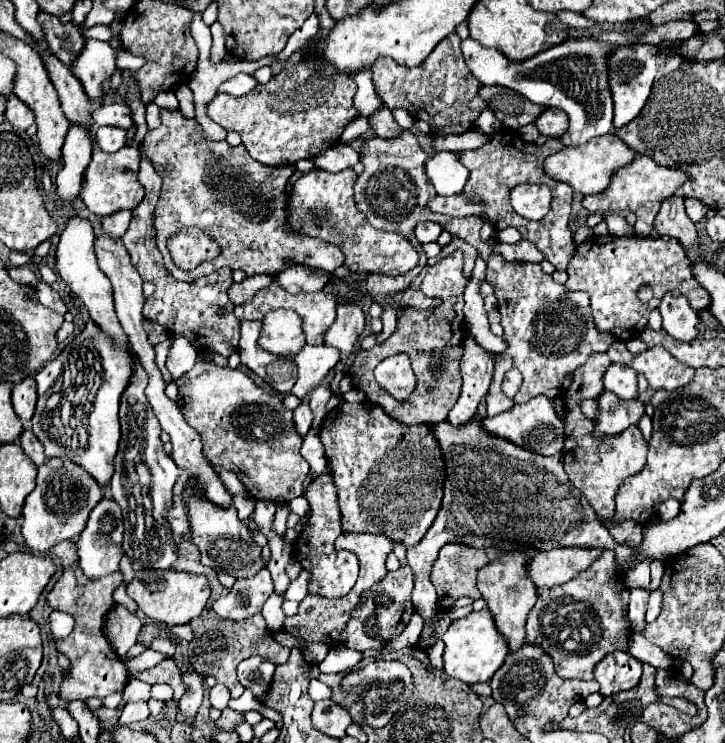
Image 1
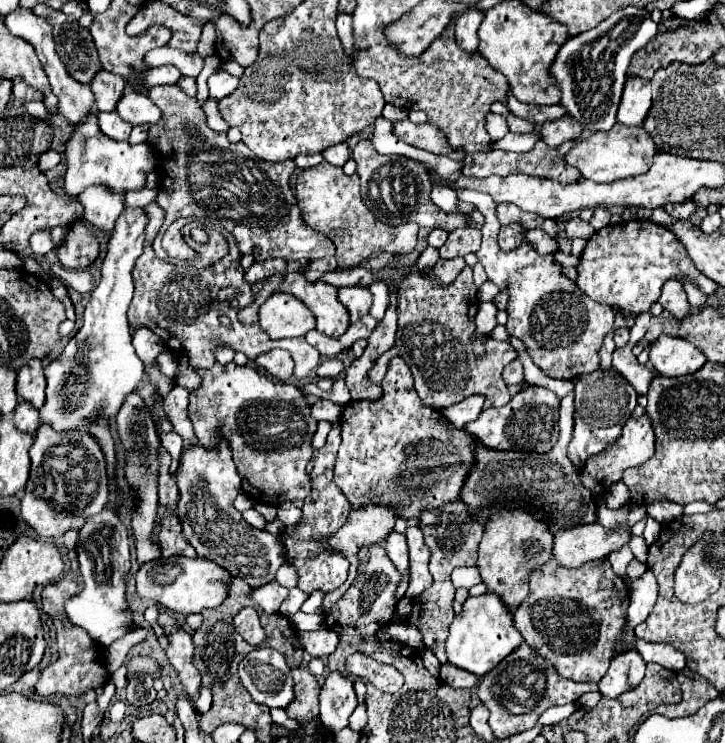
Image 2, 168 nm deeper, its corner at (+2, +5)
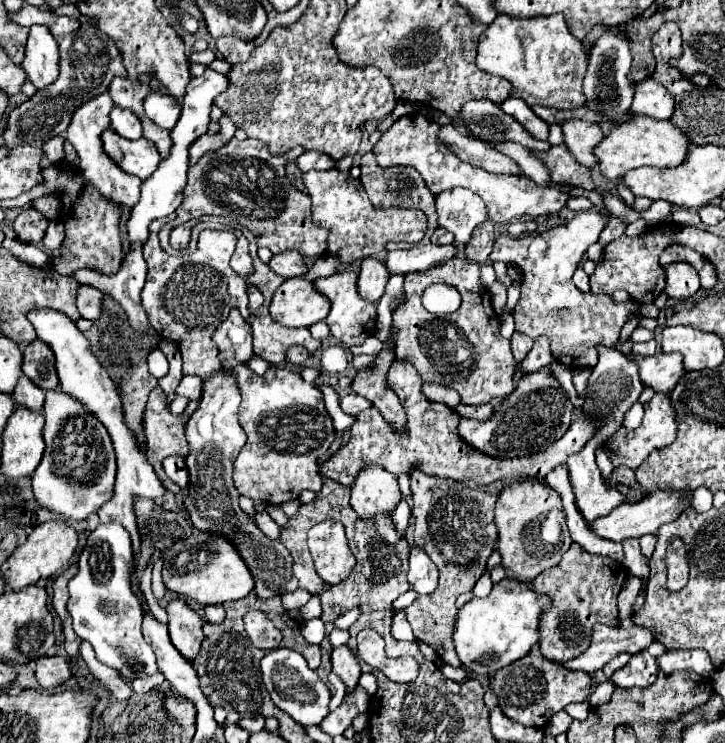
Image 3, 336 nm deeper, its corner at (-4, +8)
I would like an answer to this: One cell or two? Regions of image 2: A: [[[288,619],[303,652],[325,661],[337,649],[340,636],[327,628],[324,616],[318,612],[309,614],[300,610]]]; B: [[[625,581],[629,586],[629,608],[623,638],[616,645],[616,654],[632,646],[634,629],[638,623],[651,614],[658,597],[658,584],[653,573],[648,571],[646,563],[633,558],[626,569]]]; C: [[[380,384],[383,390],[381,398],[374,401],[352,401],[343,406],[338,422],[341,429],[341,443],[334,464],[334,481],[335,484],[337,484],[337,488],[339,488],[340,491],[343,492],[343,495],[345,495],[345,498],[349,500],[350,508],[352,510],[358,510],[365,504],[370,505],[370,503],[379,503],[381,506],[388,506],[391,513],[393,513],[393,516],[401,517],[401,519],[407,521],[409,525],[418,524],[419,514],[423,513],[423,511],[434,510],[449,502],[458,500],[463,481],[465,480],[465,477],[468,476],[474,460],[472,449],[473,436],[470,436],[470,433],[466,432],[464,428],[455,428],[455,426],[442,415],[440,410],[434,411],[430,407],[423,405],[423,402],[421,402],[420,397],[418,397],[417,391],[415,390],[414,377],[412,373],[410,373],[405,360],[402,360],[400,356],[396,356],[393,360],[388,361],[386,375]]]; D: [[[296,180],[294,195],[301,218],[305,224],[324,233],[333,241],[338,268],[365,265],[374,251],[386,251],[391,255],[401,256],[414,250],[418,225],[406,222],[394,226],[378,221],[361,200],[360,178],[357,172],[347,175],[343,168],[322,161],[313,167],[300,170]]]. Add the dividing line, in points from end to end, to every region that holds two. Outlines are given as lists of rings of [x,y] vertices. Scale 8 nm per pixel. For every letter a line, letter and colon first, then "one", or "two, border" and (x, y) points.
A: two, border (326, 628), (298, 630), (296, 632)
B: two, border (648, 571), (632, 581), (628, 577), (626, 578)
C: one
D: one

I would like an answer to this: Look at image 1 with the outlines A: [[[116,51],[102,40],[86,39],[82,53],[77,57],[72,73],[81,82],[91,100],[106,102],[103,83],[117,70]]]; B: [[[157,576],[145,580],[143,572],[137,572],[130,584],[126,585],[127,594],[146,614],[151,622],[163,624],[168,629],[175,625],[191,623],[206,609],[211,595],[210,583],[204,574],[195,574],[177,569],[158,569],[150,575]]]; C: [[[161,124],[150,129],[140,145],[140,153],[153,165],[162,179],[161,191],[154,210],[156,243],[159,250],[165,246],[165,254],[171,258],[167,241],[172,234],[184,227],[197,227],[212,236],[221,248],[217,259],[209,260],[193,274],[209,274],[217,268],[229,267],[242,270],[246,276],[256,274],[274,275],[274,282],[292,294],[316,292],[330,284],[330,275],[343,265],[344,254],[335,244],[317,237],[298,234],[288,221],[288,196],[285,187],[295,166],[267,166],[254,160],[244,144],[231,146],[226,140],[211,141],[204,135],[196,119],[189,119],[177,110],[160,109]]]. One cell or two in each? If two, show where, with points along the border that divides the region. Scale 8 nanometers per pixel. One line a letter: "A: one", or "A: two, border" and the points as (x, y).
A: one
B: one
C: two, border (331, 273), (327, 269), (308, 265), (288, 264), (278, 273), (273, 274)

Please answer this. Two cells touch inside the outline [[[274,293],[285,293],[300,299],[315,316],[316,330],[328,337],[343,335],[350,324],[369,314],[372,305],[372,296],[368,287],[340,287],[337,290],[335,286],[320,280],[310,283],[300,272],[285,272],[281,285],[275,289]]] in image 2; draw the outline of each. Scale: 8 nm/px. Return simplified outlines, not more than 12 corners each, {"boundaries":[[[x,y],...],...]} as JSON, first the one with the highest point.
{"boundaries":[[[285,272],[274,293],[300,299],[312,311],[316,330],[339,337],[349,312],[338,290],[300,272]],[[340,287],[338,301],[350,324],[369,314],[368,287]]]}

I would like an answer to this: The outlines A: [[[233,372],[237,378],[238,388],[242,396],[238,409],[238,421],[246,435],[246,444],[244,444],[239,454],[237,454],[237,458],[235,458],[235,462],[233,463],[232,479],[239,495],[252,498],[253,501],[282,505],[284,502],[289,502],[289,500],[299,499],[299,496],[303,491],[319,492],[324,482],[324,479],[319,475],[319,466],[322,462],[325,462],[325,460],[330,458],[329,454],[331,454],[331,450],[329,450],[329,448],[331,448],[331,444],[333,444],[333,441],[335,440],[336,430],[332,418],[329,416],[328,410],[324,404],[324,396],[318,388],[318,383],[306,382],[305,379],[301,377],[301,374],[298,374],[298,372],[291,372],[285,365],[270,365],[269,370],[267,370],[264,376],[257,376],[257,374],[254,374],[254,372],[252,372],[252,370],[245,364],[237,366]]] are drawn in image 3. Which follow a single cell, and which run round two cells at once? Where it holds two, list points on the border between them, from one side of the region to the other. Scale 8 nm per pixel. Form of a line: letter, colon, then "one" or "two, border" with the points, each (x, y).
A: one

